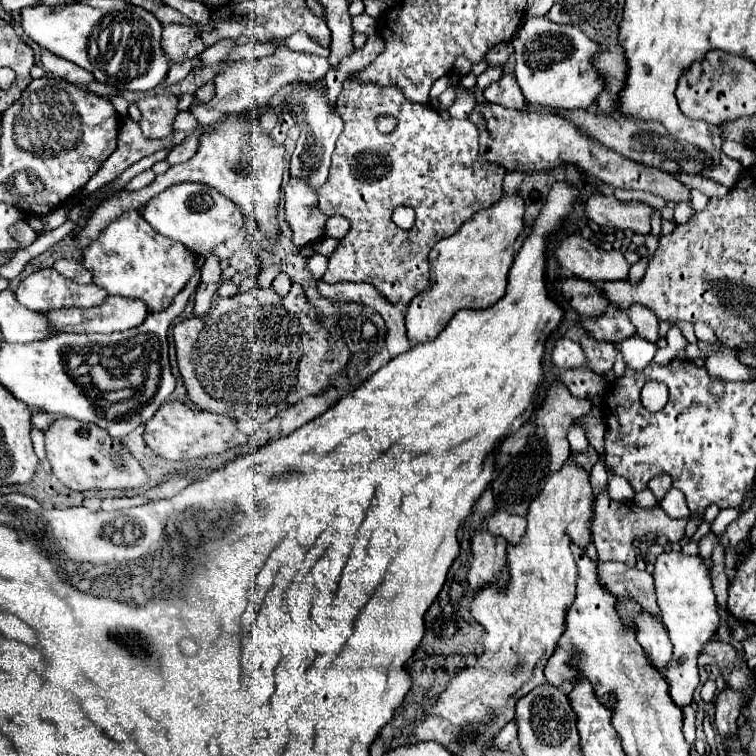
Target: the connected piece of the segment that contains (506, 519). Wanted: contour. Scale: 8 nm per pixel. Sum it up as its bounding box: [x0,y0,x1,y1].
[487,511,527,545]

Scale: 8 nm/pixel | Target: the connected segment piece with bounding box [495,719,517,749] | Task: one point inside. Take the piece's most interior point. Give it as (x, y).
(509, 733)

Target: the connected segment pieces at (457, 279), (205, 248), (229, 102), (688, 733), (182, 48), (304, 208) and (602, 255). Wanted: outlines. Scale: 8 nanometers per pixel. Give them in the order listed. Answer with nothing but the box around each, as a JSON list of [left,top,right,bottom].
[[405,191,527,341],[141,183,243,255],[189,45,331,125],[683,705,695,743],[163,25,205,63],[285,179,327,247],[555,235,631,287]]

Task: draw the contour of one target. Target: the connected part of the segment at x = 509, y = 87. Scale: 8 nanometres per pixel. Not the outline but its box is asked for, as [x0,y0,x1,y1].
[483,73,527,109]

